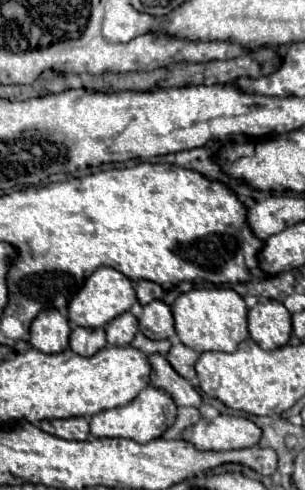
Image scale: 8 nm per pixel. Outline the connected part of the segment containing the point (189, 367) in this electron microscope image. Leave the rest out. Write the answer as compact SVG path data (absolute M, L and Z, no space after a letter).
M173 343L169 355L167 355L167 361L171 363L171 367L181 375L185 377L187 381L195 381L195 363L199 359L199 353L185 347L183 343Z

